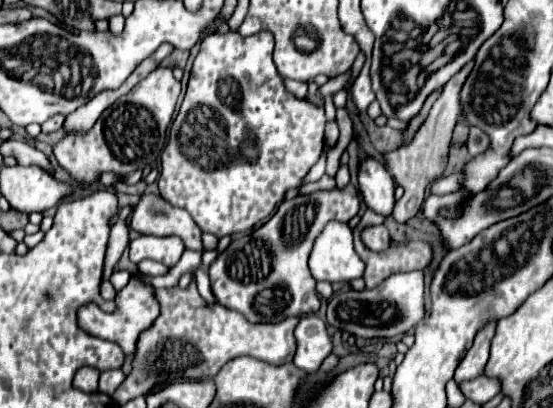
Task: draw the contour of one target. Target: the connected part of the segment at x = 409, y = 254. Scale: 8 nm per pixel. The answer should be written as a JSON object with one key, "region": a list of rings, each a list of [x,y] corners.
{"region":[[[356,236],[354,248],[356,248],[356,254],[362,258],[362,262],[366,264],[366,270],[362,276],[366,282],[366,290],[378,286],[390,274],[424,270],[432,262],[432,248],[426,242],[408,242],[400,246],[392,244],[382,252],[372,252],[360,242],[360,236]]]}

